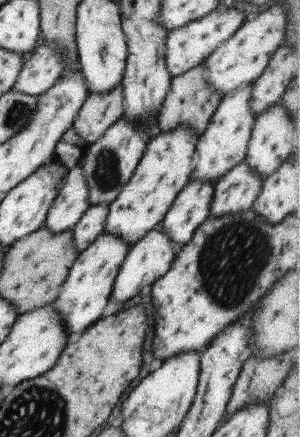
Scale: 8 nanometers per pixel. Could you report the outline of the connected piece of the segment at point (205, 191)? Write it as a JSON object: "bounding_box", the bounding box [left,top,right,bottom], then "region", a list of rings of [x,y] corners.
{"bounding_box":[160,179,213,247],"region":[[[190,179],[176,195],[161,220],[160,228],[177,247],[186,244],[193,232],[209,216],[213,182]]]}

